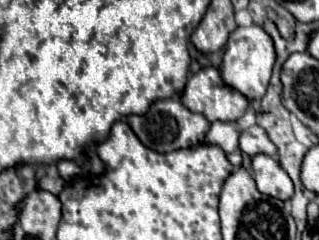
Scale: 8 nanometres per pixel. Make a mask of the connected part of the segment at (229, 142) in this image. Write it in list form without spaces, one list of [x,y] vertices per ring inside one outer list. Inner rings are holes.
[[[214,122],[206,134],[206,142],[220,146],[224,152],[238,150],[238,128],[232,122]]]

